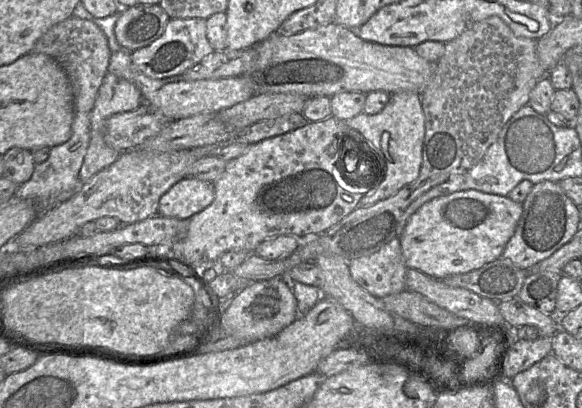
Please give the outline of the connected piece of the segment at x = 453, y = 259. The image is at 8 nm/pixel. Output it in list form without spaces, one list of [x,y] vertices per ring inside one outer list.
[[[462,190],[432,199],[411,215],[400,235],[405,264],[408,269],[438,280],[477,270],[502,257],[522,212],[522,203],[478,190]]]

